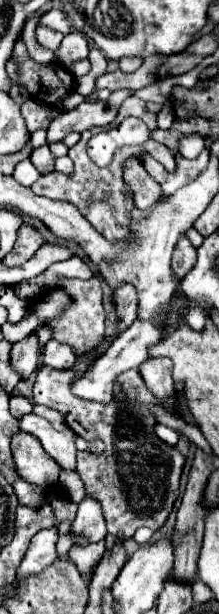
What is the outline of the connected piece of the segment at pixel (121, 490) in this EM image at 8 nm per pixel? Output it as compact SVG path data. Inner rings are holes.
M90 361L80 363L78 367L74 367L70 371L56 371L56 369L44 365L36 377L34 403L46 405L50 409L64 413L66 425L76 435L80 435L80 429L88 429L88 431L82 431L84 439L104 441L106 449L100 455L84 453L84 451L78 453L76 469L86 485L86 493L94 495L102 503L108 531L112 535L122 535L128 539L134 535L134 531L140 525L146 525L152 529L162 527L162 523L170 515L172 505L178 497L184 455L178 453L174 447L162 443L154 435L156 421L150 411L154 403L160 403L168 411L174 411L176 397L172 397L166 403L158 401L146 389L138 369L130 369L114 381L114 397L108 405L74 397L70 393L68 385L88 365L90 365Z

